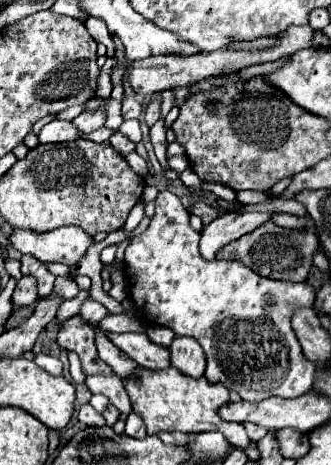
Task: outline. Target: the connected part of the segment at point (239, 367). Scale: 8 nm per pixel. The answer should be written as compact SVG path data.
M161 191L155 199L155 215L153 219L149 221L149 227L147 231L143 231L141 235L135 235L131 239L131 243L127 245L125 249L125 267L127 267L127 275L129 275L129 283L131 283L131 299L135 301L135 305L147 315L147 319L151 323L159 323L159 325L167 325L175 331L177 337L181 335L189 335L189 337L195 337L201 347L205 349L205 355L207 355L207 373L205 377L209 381L221 381L227 389L233 389L241 395L243 401L263 401L267 397L285 397L285 399L293 399L293 397L299 397L299 395L305 395L313 389L313 373L315 373L315 365L311 361L305 359L303 351L301 351L301 345L293 333L293 327L291 327L291 311L295 307L313 307L313 301L315 301L315 289L309 285L309 283L287 283L287 281L273 281L273 279L267 279L267 277L259 277L257 273L253 273L249 267L241 265L239 261L219 261L219 259L213 259L213 261L205 261L201 255L199 255L199 239L197 239L197 231L189 225L189 211L183 207L183 203L179 201L177 195L173 195L171 191Z

